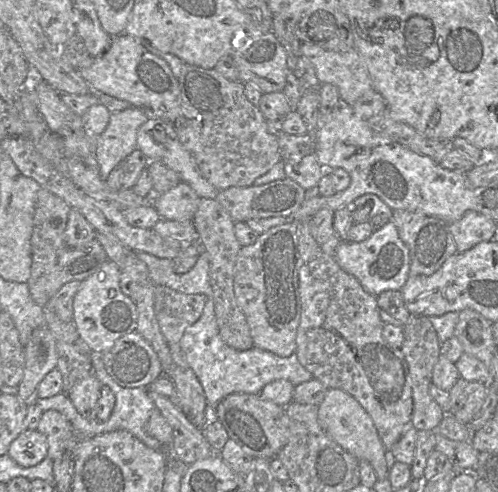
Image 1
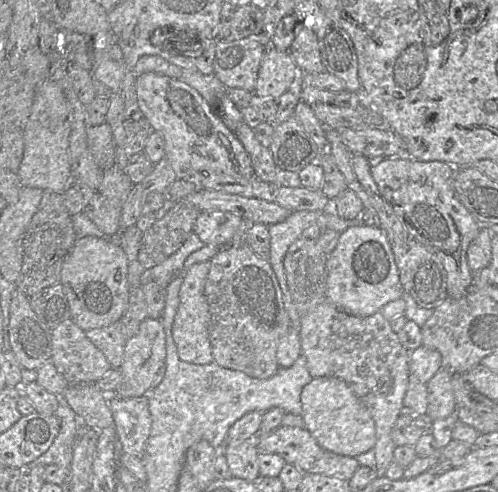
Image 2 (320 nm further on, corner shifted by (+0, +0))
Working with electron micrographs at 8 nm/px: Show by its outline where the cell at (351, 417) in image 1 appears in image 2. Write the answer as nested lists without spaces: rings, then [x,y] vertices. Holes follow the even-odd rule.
[[[336,377],[313,378],[300,396],[305,428],[323,450],[356,457],[372,450],[376,443],[375,423],[350,386]]]

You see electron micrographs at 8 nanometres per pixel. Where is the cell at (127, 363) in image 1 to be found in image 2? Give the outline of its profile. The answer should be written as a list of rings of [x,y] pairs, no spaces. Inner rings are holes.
[[[120,320],[85,332],[90,341],[105,355],[112,368],[120,368],[128,340],[122,333]]]

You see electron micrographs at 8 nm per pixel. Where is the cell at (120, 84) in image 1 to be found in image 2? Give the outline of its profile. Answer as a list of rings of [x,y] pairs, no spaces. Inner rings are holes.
[[[144,73],[136,78],[136,95],[144,117],[154,131],[159,132],[164,138],[165,158],[177,178],[191,181],[196,173],[240,175],[245,178],[255,176],[251,158],[235,133],[226,127],[203,96],[186,82],[161,74]]]

